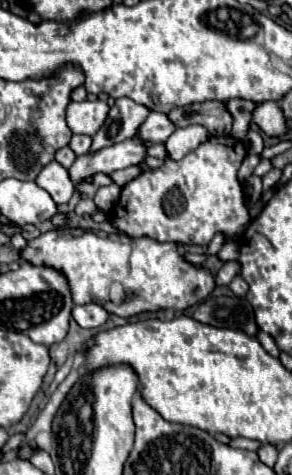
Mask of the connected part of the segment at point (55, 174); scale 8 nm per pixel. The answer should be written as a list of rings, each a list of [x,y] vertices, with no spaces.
[[[57,162],[47,164],[41,174],[35,180],[43,190],[47,190],[51,194],[51,198],[55,200],[55,204],[67,204],[71,200],[71,196],[75,194],[75,182],[71,180],[67,168],[63,168]]]

